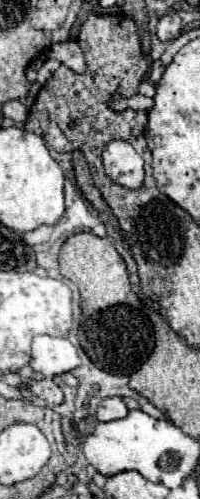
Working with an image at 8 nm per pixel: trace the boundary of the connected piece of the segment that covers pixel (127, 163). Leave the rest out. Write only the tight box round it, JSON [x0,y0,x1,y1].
[102,139,143,191]

